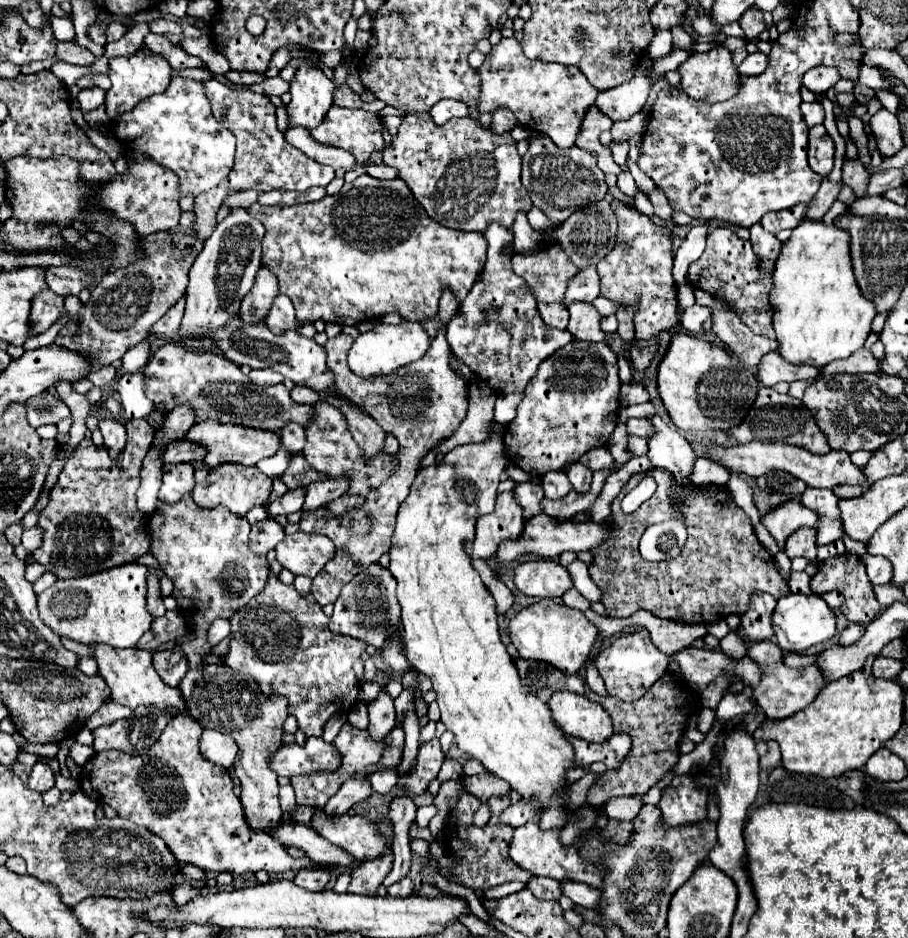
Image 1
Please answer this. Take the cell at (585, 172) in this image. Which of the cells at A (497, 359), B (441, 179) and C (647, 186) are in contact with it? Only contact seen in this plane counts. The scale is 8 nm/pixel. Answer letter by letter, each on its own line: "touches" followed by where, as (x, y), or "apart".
A: apart
B: touches (523, 184)
C: apart

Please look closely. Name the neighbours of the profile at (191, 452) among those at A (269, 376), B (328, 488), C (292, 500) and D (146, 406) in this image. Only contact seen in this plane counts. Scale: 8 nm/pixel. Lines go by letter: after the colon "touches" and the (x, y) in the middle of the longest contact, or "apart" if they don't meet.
A: apart
B: apart
C: apart
D: apart

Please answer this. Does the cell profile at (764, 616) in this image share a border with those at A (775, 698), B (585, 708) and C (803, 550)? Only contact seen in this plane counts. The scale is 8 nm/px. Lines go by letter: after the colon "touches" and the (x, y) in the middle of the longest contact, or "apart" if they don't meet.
A: touches (761, 640)
B: apart
C: apart

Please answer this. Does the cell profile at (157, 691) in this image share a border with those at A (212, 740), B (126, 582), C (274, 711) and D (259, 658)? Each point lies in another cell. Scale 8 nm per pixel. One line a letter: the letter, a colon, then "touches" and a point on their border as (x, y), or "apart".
A: apart
B: touches (113, 646)
C: touches (182, 697)
D: apart

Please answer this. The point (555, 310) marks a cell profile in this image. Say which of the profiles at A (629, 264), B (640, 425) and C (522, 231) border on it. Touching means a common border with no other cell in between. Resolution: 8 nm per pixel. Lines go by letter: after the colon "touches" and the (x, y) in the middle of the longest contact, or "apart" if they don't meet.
A: apart
B: apart
C: apart

